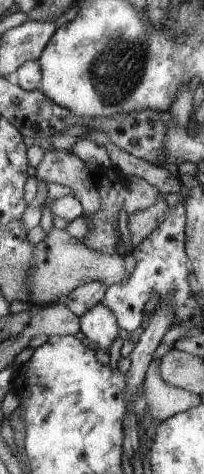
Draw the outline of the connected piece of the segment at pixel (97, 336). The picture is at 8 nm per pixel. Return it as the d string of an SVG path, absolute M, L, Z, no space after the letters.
M97 303L80 316L80 331L91 340L97 352L106 356L109 346L118 337L118 319L111 309L103 303Z

